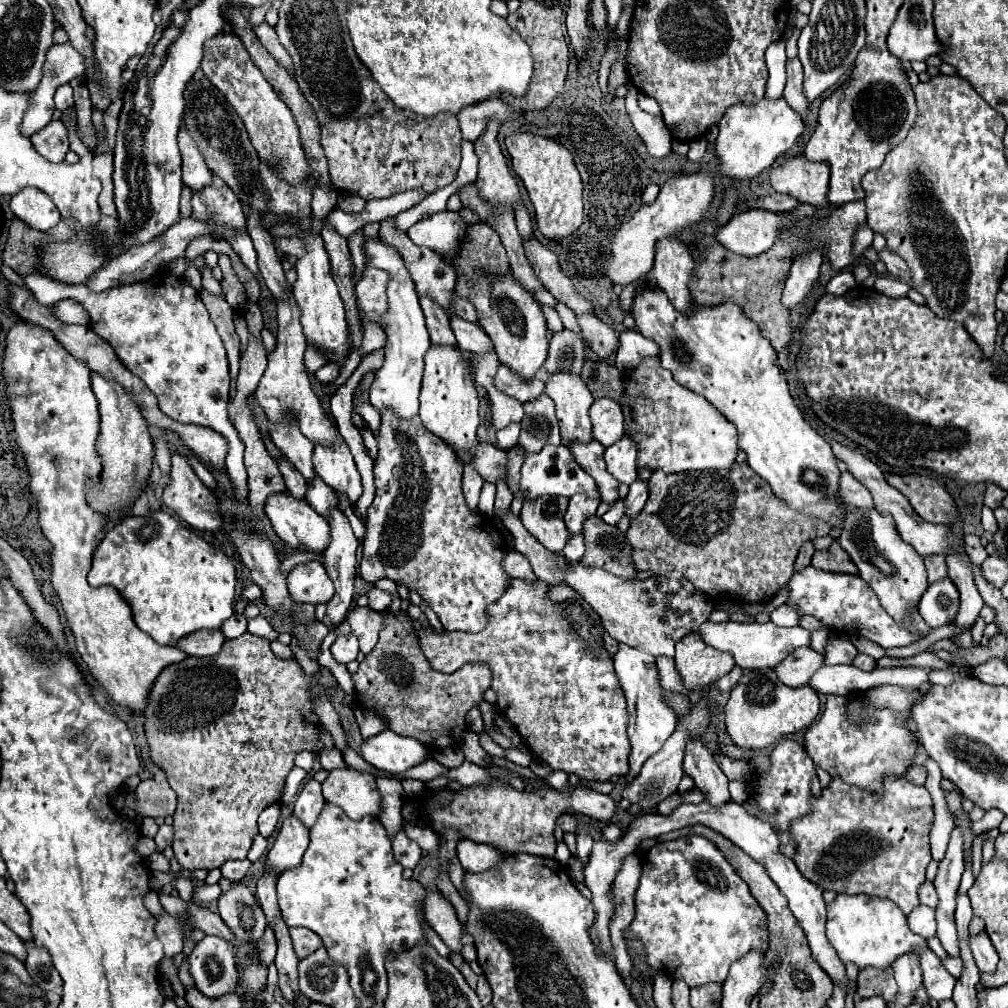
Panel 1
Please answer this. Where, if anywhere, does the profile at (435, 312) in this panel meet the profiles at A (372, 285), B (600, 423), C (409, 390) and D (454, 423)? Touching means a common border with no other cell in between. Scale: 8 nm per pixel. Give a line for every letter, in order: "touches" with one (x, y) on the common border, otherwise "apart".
A: apart
B: apart
C: touches (424, 321)
D: touches (444, 344)

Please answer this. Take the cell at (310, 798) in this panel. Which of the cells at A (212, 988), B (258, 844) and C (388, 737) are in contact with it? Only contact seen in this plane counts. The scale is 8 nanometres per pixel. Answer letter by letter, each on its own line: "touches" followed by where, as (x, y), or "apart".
A: apart
B: apart
C: apart

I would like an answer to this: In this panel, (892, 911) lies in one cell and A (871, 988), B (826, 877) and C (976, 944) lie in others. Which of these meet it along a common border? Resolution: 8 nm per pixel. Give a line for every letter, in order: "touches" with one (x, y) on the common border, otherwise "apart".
A: touches (876, 967)
B: touches (876, 895)
C: apart

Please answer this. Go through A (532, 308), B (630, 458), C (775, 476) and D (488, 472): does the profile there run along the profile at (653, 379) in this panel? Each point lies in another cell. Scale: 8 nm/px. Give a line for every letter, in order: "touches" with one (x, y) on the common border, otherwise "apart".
A: apart
B: touches (637, 449)
C: touches (703, 396)
D: apart

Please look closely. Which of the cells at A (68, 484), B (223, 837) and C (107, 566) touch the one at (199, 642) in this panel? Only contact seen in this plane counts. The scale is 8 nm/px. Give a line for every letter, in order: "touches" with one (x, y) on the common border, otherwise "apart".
A: touches (181, 649)
B: touches (208, 655)
C: touches (195, 631)

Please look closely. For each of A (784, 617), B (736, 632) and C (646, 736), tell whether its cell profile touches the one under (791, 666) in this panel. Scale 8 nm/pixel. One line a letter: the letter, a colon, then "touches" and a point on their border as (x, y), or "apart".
A: apart
B: touches (790, 654)
C: apart

